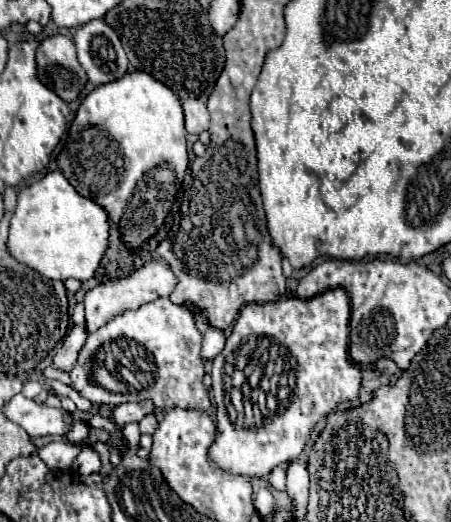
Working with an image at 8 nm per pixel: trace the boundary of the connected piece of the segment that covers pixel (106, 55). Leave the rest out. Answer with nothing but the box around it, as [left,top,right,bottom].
[74,20,128,86]

